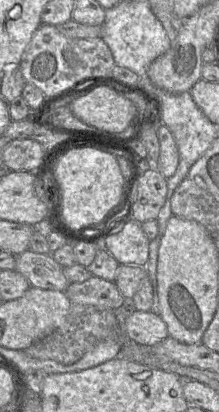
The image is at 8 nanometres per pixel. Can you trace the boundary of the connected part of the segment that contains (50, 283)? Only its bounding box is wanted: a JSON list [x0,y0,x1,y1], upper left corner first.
[16,249,69,292]

